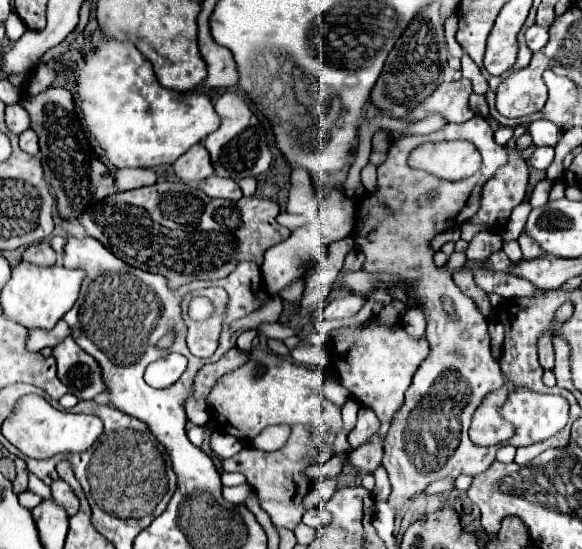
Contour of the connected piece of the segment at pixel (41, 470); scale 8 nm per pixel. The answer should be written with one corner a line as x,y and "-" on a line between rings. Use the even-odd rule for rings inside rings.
25,458
25,464
29,468
29,472
33,472
39,480
43,480
45,484
51,484
55,478
57,478
57,472
55,472
55,464
57,464
57,458
49,458
49,460
33,460
33,458

